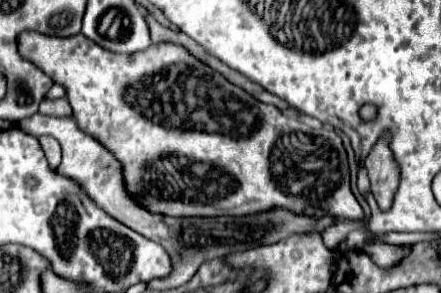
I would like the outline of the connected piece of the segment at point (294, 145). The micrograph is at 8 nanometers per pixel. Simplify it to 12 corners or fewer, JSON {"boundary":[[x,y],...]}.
{"boundary":[[18,35],[170,217],[362,219],[330,123],[178,43]]}

